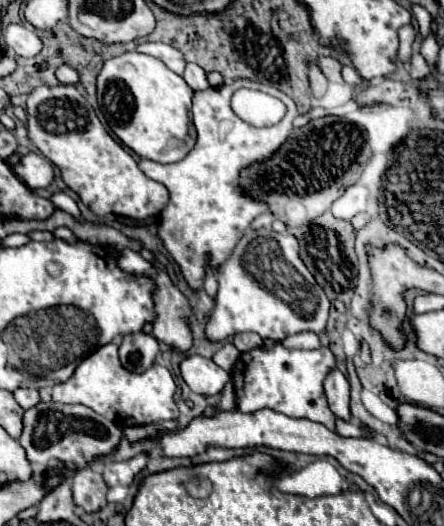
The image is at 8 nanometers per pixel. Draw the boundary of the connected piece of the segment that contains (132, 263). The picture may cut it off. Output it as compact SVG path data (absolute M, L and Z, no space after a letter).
M125 249L125 251L117 257L117 265L119 265L119 269L123 269L125 273L149 273L149 275L155 273L155 269L153 269L139 253L135 253L135 251L131 251L131 249Z

